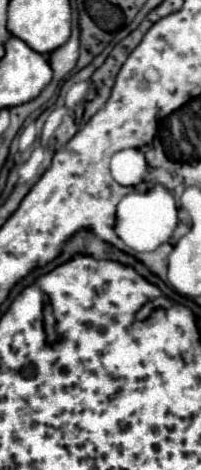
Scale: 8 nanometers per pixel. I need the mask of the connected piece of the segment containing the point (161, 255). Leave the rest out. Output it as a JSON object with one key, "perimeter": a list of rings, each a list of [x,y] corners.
{"perimeter":[[[166,242],[166,246],[160,246],[158,250],[150,254],[134,254],[140,262],[144,262],[154,274],[158,274],[162,280],[166,280],[166,264],[168,264],[168,254],[172,252],[172,244]]]}

